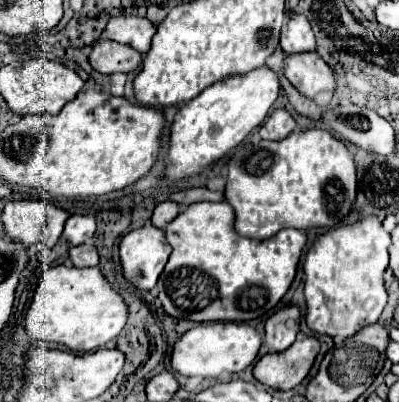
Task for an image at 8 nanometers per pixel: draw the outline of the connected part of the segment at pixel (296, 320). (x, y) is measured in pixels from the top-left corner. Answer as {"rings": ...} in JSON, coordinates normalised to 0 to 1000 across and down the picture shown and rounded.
{"rings":[[[722,759],[667,794],[667,833],[672,873],[712,873],[722,868],[752,823],[752,769],[742,759]]]}

